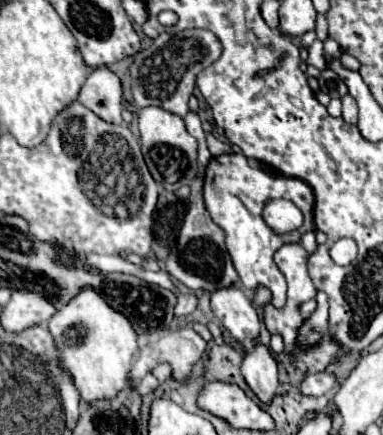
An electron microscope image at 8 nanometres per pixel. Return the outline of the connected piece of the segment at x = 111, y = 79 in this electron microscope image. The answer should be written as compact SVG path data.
M107 67L93 69L79 91L79 101L87 109L97 113L101 119L109 123L117 123L117 125L123 123L121 99L123 99L121 81Z

